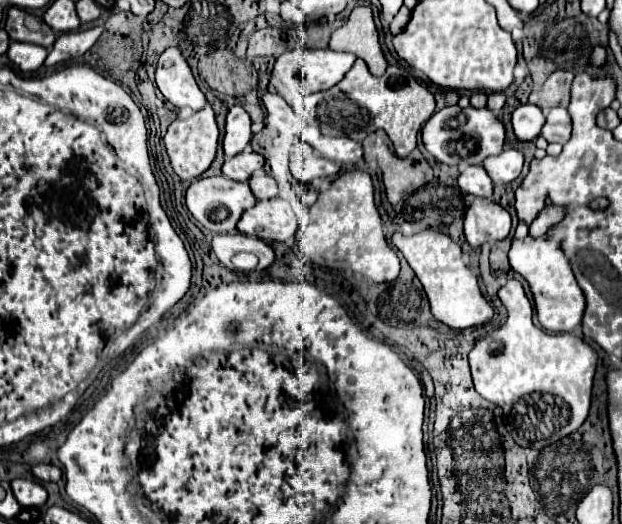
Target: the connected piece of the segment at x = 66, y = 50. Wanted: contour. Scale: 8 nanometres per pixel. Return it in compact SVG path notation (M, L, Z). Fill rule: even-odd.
M98 25L98 27L92 27L92 29L86 29L86 31L72 31L72 33L62 33L52 51L48 53L46 57L46 65L56 65L60 61L68 61L70 57L78 57L78 55L84 55L96 41L98 37L102 35L104 27Z

